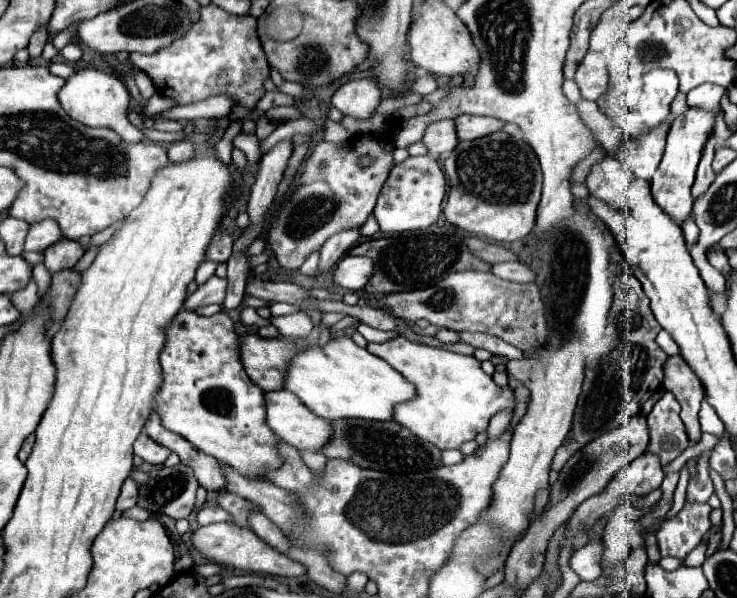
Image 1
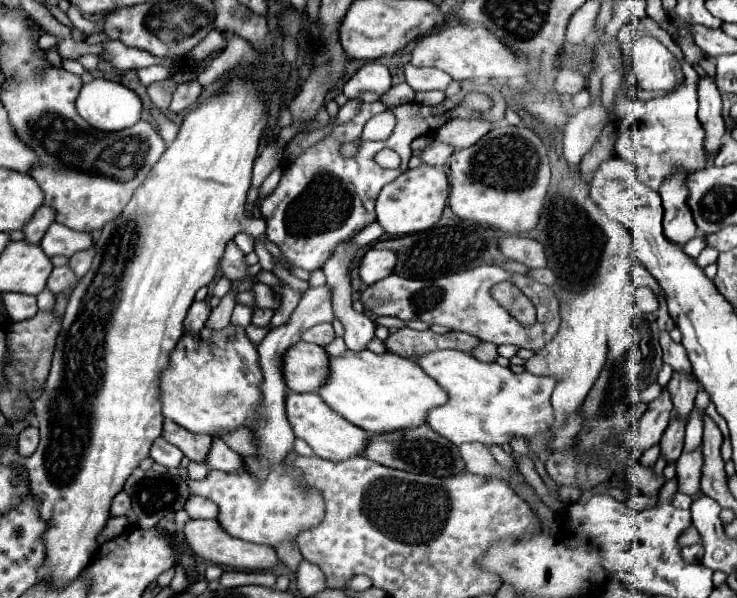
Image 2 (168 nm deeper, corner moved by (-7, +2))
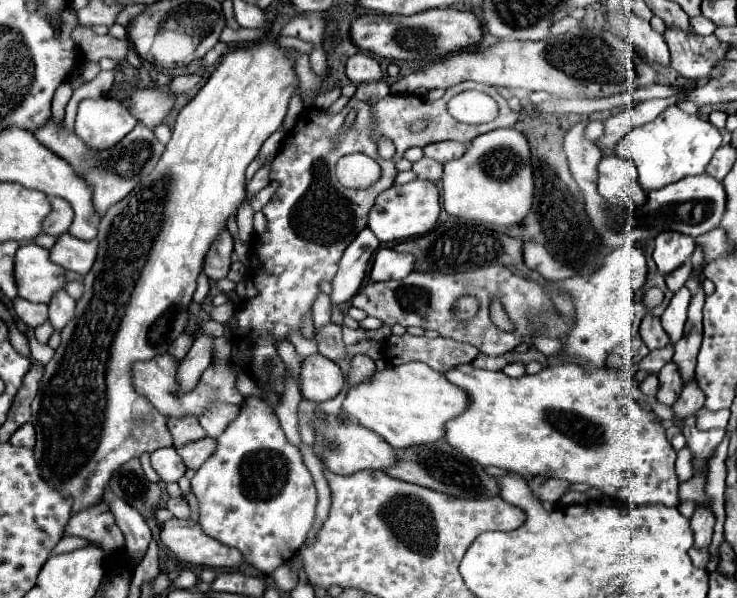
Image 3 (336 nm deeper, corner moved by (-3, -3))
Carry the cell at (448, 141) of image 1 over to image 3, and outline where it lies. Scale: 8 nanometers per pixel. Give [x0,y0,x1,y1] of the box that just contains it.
[412,157,442,183]

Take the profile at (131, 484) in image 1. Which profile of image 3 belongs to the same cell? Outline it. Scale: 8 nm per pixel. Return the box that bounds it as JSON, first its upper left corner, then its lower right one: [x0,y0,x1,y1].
[64,503,124,553]

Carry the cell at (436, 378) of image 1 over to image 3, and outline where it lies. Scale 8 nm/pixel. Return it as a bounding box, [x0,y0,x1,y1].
[446,363,682,507]

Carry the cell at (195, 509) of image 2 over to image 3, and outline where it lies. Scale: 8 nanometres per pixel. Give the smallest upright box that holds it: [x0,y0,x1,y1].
[166,497,190,519]

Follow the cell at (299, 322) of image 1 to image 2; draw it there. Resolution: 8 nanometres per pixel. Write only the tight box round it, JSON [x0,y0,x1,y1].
[302,322,334,346]

